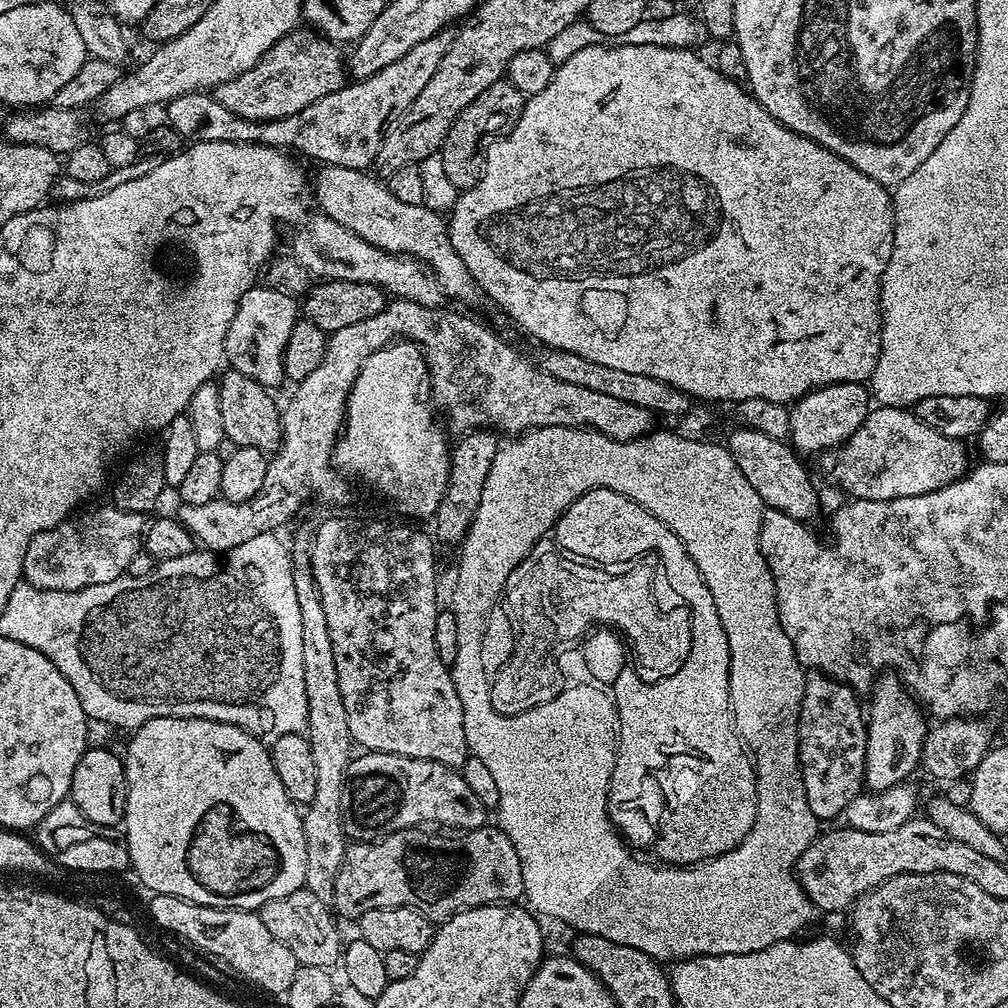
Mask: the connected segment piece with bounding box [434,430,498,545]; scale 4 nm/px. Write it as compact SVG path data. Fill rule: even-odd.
M473 430L463 435L457 444L455 441L450 452L452 468L448 472L448 485L434 517L436 523L434 536L439 543L441 540L444 544L459 545L468 535L468 527L471 526L472 519L476 517L476 511L482 502L486 474L490 474L490 466L494 462L497 447L498 436L492 430Z

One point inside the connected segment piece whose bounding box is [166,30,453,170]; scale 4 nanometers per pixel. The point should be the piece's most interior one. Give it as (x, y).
(346, 129)

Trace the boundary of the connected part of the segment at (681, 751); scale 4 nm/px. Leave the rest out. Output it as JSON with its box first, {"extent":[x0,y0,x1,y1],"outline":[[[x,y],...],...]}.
{"extent":[554,488,756,866],"outline":[[[591,488],[586,494],[582,494],[582,498],[575,500],[565,510],[564,514],[557,518],[554,539],[561,552],[580,560],[585,558],[585,556],[593,556],[598,560],[624,559],[624,557],[630,556],[631,552],[639,551],[639,548],[655,547],[658,564],[662,569],[662,580],[664,572],[665,582],[677,592],[675,595],[687,605],[687,608],[692,613],[692,645],[690,646],[689,656],[682,662],[681,668],[676,673],[670,674],[653,684],[647,684],[645,680],[640,679],[635,667],[628,666],[624,669],[624,672],[619,674],[616,682],[611,685],[610,695],[616,701],[619,736],[616,746],[614,774],[610,778],[610,786],[608,787],[608,817],[611,818],[612,825],[633,849],[639,850],[641,853],[653,852],[657,856],[655,859],[664,866],[700,866],[709,860],[713,860],[716,856],[721,856],[730,850],[734,850],[744,841],[746,834],[750,834],[750,830],[756,821],[756,769],[736,731],[732,718],[732,703],[730,702],[730,642],[726,638],[726,630],[722,626],[722,618],[718,618],[718,606],[714,606],[714,594],[710,594],[710,586],[706,586],[704,575],[700,573],[698,566],[694,566],[694,558],[690,558],[686,546],[682,546],[682,542],[678,538],[678,534],[674,534],[674,530],[670,530],[658,518],[654,518],[654,514],[650,514],[645,508],[638,506],[638,502],[634,502],[630,498],[626,498],[609,488]]]}

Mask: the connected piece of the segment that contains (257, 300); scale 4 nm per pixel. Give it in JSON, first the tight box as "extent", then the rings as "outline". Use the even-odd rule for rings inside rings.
{"extent":[224,286,297,390],"outline":[[[267,286],[246,290],[224,339],[224,354],[231,371],[246,374],[269,390],[276,390],[280,383],[285,383],[284,351],[297,319],[297,301],[288,293]]]}

